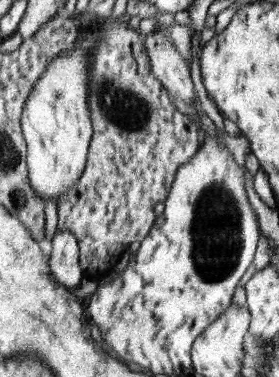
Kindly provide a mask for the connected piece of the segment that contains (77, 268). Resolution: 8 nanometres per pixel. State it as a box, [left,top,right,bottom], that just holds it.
[49,230,85,290]

